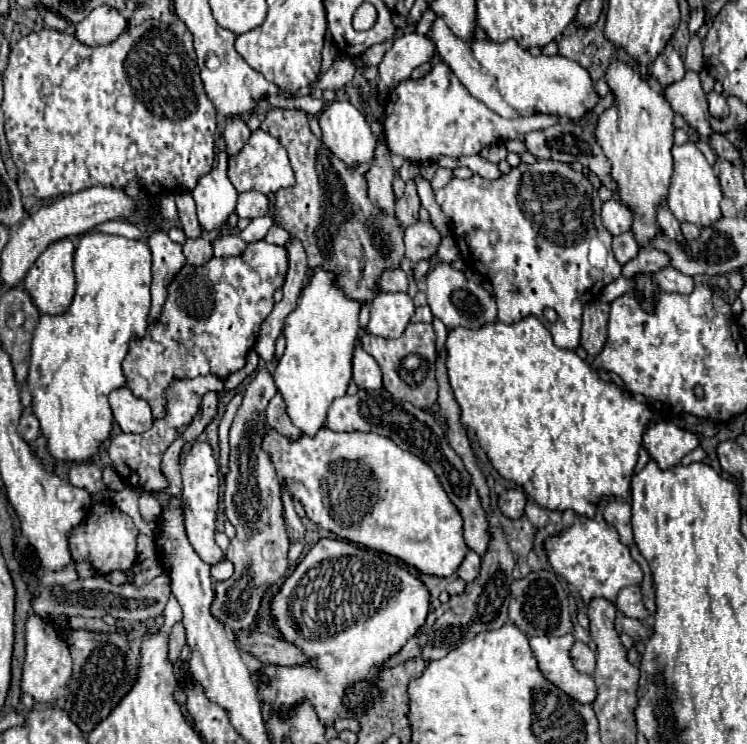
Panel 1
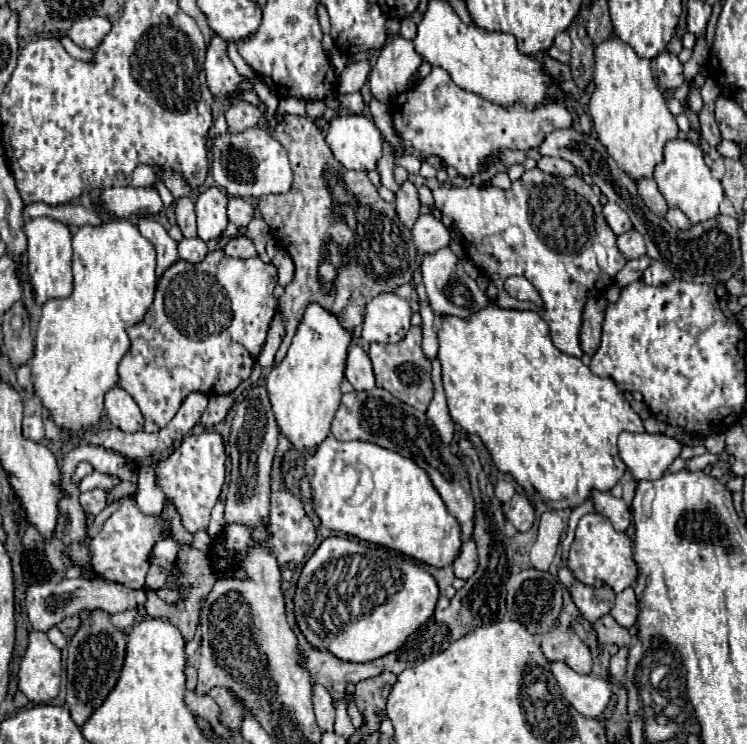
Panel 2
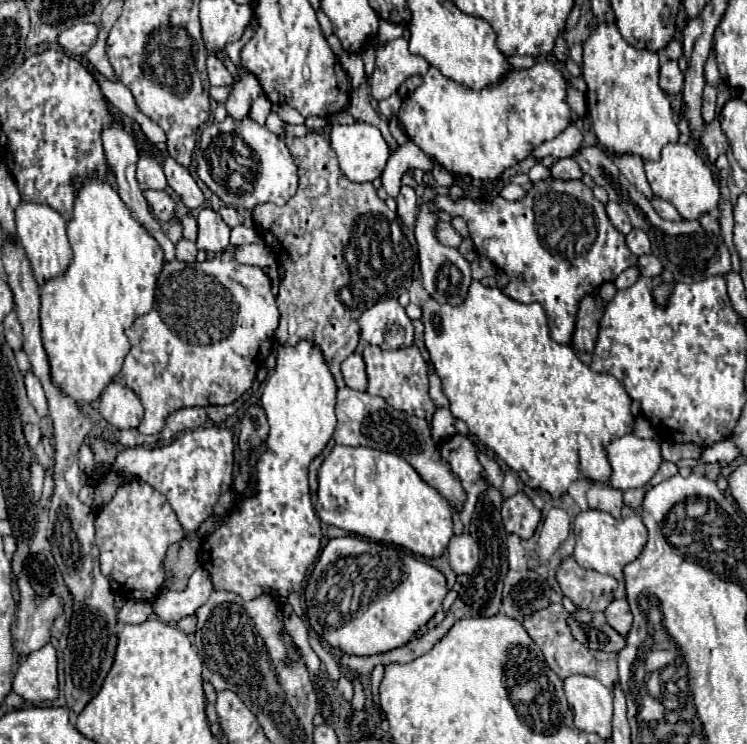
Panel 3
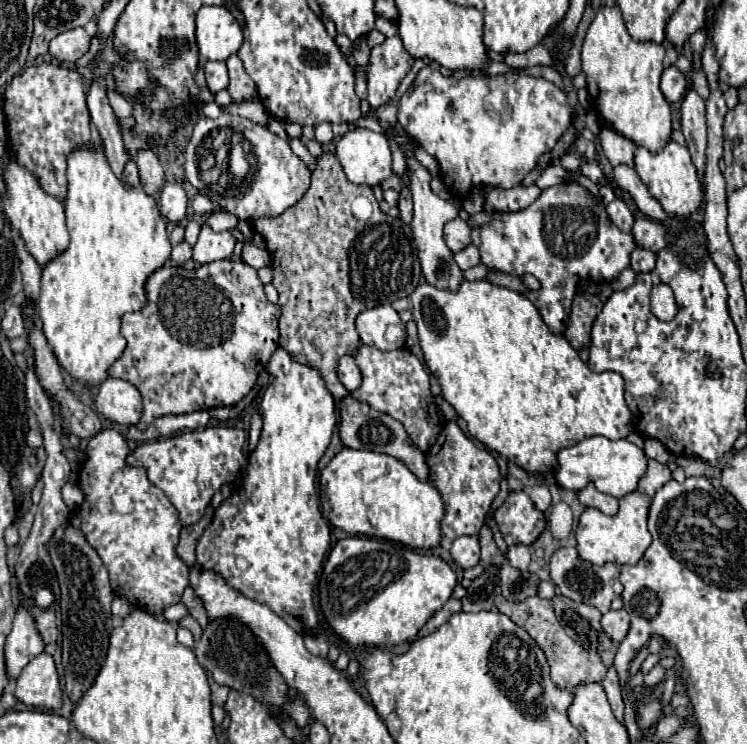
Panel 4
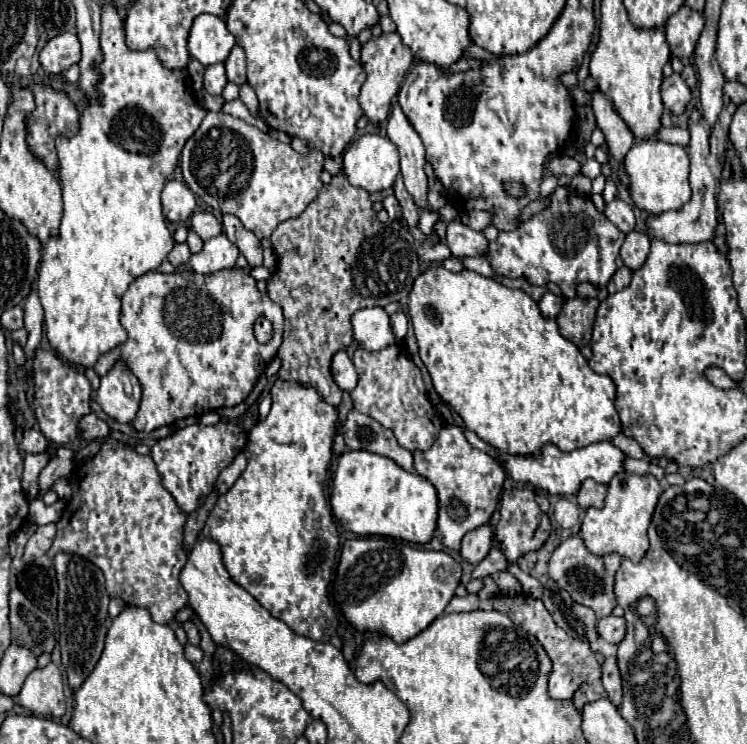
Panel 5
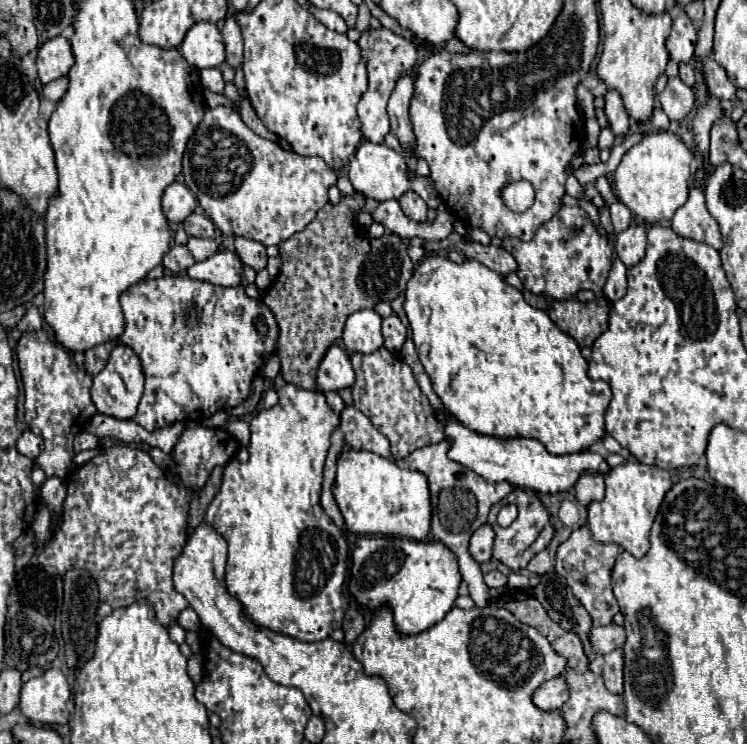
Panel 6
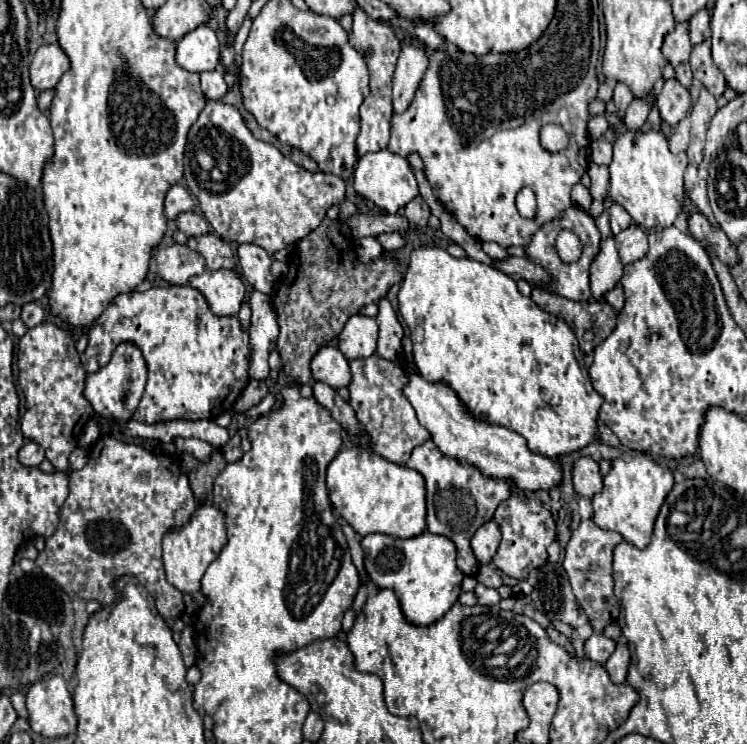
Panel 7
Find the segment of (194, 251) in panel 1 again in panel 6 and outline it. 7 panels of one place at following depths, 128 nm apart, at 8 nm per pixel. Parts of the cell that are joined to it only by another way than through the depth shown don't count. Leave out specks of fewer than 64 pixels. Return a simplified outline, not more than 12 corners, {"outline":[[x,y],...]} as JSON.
{"outline":[[174,244],[164,256],[170,274],[184,274],[194,256],[186,246]]}

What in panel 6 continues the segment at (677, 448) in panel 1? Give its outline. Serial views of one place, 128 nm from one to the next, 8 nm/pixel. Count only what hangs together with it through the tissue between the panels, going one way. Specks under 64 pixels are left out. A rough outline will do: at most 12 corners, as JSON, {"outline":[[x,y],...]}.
{"outline":[[438,414],[448,452],[488,482],[568,492],[610,472],[584,450],[554,456],[542,442],[500,440]]}

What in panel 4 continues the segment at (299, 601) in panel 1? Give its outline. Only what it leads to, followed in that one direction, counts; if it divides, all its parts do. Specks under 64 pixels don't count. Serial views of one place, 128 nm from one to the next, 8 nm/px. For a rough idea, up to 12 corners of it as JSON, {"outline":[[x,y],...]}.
{"outline":[[348,536],[318,580],[348,646],[412,640],[452,596],[438,556]]}

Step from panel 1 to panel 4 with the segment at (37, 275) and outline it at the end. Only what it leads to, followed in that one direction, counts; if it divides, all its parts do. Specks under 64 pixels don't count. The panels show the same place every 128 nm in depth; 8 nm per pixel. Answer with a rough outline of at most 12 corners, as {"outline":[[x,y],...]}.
{"outline":[[4,154],[4,214],[46,266],[68,248],[64,204]]}

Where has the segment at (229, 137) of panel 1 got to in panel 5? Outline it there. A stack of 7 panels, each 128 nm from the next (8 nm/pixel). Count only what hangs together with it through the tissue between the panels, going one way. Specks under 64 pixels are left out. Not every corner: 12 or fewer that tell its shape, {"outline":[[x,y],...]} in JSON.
{"outline":[[238,44],[224,66],[228,82],[246,84],[246,56]]}

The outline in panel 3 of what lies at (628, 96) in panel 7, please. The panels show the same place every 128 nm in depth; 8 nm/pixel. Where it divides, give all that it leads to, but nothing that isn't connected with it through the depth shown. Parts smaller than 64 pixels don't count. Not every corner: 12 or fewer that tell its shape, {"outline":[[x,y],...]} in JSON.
{"outline":[[632,154],[612,156],[620,172],[646,198],[652,188],[644,174],[644,162]]}

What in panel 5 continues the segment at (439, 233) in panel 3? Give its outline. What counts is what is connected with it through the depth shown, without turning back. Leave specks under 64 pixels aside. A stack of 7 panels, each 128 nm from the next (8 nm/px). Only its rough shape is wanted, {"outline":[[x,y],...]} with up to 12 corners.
{"outline":[[452,220],[446,246],[456,258],[480,256],[488,248],[482,232]]}

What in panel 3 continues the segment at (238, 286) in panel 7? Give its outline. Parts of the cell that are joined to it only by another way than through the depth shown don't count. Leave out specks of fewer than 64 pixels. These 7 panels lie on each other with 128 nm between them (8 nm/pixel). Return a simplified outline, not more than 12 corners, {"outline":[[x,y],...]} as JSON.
{"outline":[[200,208],[198,250],[224,252],[230,228],[214,208]]}

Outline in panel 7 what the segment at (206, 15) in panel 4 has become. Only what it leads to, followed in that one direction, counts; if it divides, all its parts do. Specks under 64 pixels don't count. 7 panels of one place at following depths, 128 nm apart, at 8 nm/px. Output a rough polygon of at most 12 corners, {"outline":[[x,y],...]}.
{"outline":[[206,24],[176,46],[176,62],[188,72],[214,70],[220,42]]}

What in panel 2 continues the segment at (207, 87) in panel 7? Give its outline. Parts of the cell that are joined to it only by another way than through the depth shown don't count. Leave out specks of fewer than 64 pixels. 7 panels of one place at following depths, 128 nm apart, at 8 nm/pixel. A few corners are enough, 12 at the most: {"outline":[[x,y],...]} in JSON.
{"outline":[[228,42],[206,46],[206,84],[214,98],[236,98],[240,76]]}

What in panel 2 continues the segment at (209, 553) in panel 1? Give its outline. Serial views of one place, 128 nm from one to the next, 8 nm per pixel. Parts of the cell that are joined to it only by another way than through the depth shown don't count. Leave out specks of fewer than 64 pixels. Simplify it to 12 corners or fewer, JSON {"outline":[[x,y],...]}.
{"outline":[[218,432],[156,464],[188,532],[206,530],[226,476]]}

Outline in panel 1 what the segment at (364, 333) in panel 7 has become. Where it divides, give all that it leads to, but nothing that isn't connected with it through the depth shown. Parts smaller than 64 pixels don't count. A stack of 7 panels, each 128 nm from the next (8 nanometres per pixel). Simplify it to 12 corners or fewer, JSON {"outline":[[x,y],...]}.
{"outline":[[406,292],[372,300],[368,332],[402,336],[414,314]]}

